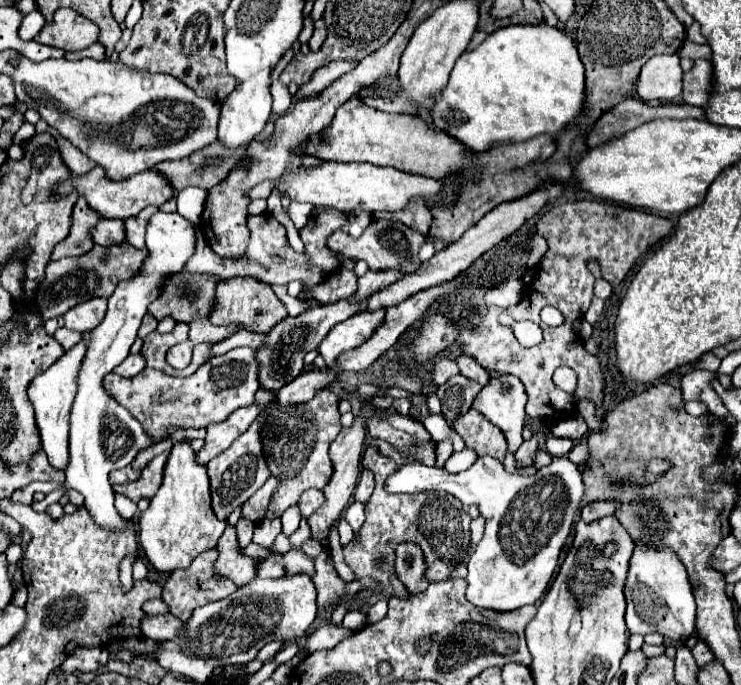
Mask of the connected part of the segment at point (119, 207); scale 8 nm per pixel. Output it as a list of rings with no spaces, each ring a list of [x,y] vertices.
[[[93,167],[87,175],[71,175],[69,179],[65,179],[63,183],[57,185],[53,197],[55,199],[63,199],[63,197],[71,195],[73,191],[79,197],[83,197],[93,211],[99,211],[99,215],[103,215],[107,219],[129,219],[129,217],[135,217],[147,205],[157,205],[159,207],[167,199],[171,199],[173,193],[175,193],[171,189],[169,181],[163,179],[159,173],[143,171],[139,175],[131,175],[131,179],[111,181],[111,179],[105,177],[105,173],[101,173],[101,167]]]

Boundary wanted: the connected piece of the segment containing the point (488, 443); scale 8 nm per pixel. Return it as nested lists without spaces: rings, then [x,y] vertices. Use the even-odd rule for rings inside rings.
[[[469,409],[465,415],[461,415],[455,421],[455,431],[459,431],[461,439],[465,441],[465,447],[473,449],[477,457],[491,455],[501,461],[505,459],[507,441],[503,431],[499,431],[499,427],[479,415],[479,411]]]

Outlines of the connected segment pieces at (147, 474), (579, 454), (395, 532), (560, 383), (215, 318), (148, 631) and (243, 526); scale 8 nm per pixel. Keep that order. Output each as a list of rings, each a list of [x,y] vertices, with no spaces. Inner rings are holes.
[[[163,451],[157,457],[153,457],[149,461],[149,465],[143,469],[143,473],[141,473],[141,477],[137,481],[127,483],[127,485],[113,485],[113,491],[129,497],[135,503],[141,497],[149,497],[151,499],[157,493],[157,489],[161,487],[161,481],[163,481],[163,463],[167,463],[167,451]]]
[[[581,441],[581,443],[577,443],[571,451],[569,451],[569,455],[567,455],[571,461],[575,461],[575,465],[585,465],[587,461],[589,461],[589,447],[587,447],[587,443],[585,441]]]
[[[367,447],[361,459],[361,465],[369,471],[373,471],[375,477],[375,491],[365,507],[365,523],[361,527],[361,539],[359,541],[351,541],[347,547],[343,547],[343,555],[345,555],[345,563],[359,575],[371,575],[375,579],[381,579],[381,583],[385,583],[385,597],[393,595],[391,589],[391,581],[389,577],[395,575],[393,571],[393,547],[401,541],[415,541],[427,557],[427,577],[433,581],[443,581],[449,577],[451,569],[463,559],[467,557],[467,553],[471,555],[471,541],[469,541],[469,523],[471,517],[467,515],[467,511],[463,509],[463,505],[453,497],[453,495],[439,495],[439,493],[417,493],[417,495],[389,495],[383,489],[385,477],[389,477],[397,465],[389,459],[385,459],[383,455],[379,455],[379,451],[375,447]],[[383,557],[383,565],[379,567],[379,559]]]
[[[559,367],[553,375],[553,381],[559,389],[563,389],[565,393],[573,393],[577,389],[577,375],[571,367]]]
[[[235,277],[235,279],[221,281],[217,285],[217,301],[219,301],[217,307],[213,309],[213,313],[209,317],[209,321],[215,325],[239,323],[239,325],[243,325],[243,329],[247,329],[251,333],[267,333],[281,319],[287,317],[287,309],[277,299],[271,285],[267,285],[259,279],[253,279],[253,277]]]
[[[171,613],[155,615],[155,617],[147,615],[147,617],[143,617],[141,631],[143,631],[143,637],[149,637],[149,639],[173,639],[181,625],[183,625],[183,621],[179,621]]]
[[[239,519],[237,523],[237,531],[239,531],[239,547],[247,547],[251,543],[251,537],[253,537],[253,529],[255,525],[247,519]]]

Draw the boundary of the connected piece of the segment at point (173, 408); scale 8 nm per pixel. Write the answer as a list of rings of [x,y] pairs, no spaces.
[[[237,347],[221,357],[207,361],[197,369],[197,373],[185,379],[163,375],[163,371],[149,367],[145,367],[133,379],[109,373],[105,377],[105,389],[145,427],[145,431],[149,431],[155,439],[163,439],[167,435],[167,427],[201,429],[227,419],[239,407],[251,405],[259,389],[257,363],[253,353],[255,351],[251,347]]]

